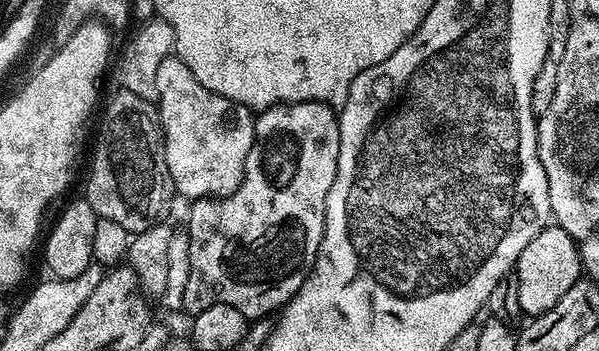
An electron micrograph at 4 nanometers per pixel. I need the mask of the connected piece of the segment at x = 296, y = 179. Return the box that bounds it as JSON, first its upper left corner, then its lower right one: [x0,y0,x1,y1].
[183,102,340,322]

